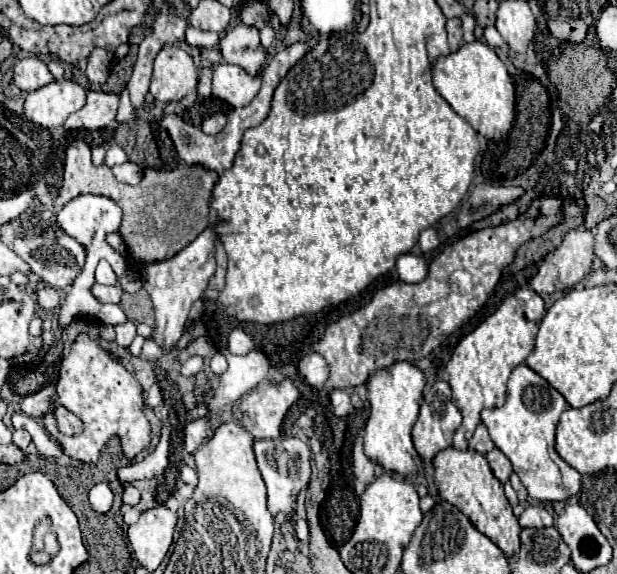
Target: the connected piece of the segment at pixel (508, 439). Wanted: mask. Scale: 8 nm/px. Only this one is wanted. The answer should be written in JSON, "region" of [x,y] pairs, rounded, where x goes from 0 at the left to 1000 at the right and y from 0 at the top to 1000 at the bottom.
{"region":[[[843,632],[827,653],[817,709],[781,716],[781,737],[791,744],[801,775],[827,800],[833,824],[843,831],[862,869],[917,873],[940,855],[940,824],[898,786],[898,751],[911,716],[921,709],[917,695],[898,674],[853,632]]]}

